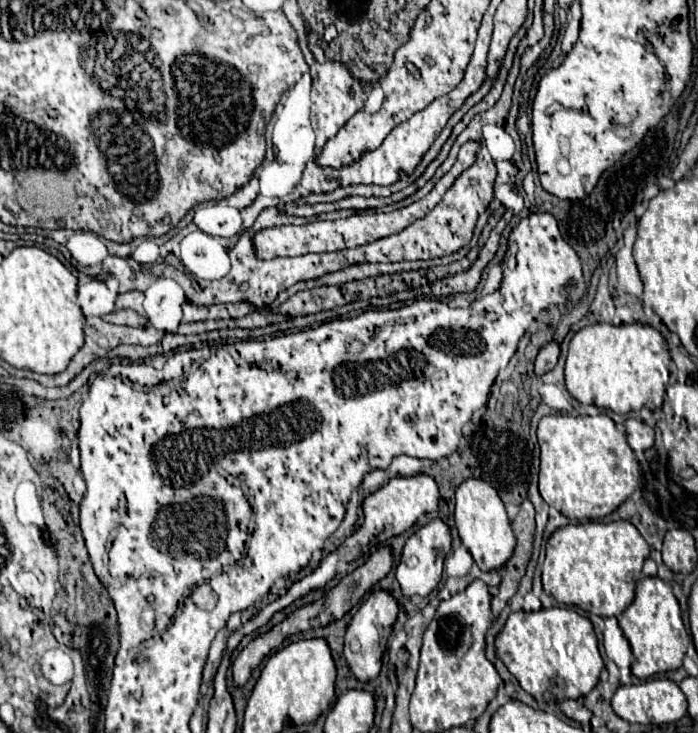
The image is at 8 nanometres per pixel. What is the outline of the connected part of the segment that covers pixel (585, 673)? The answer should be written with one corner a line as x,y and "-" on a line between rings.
570,607
511,613
495,637
495,653
537,703
561,703
587,695
597,685
603,669
591,621

